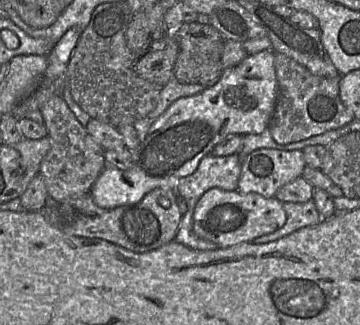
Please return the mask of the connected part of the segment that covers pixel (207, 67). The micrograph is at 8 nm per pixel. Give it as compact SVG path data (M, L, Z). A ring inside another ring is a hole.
M203 22L184 23L170 32L178 43L179 52L173 68L173 76L184 84L199 84L209 87L216 83L222 75L221 58L225 38L210 24Z

